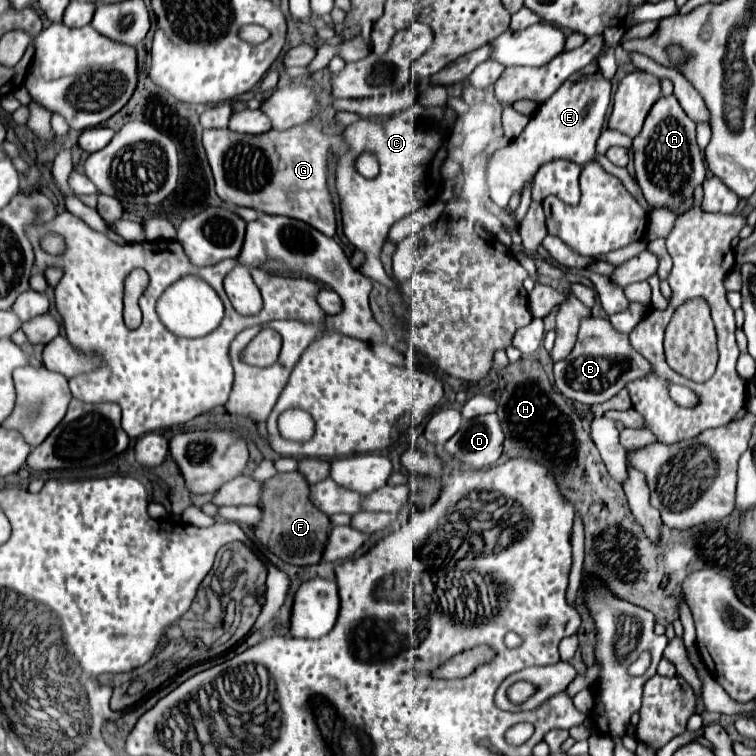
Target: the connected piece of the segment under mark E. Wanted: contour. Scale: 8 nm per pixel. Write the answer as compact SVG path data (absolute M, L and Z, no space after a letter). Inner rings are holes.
M598 64L574 72L546 102L542 102L528 126L508 146L496 150L488 166L488 192L496 206L508 208L514 192L522 194L524 186L536 176L538 168L552 160L572 160L580 166L594 158L594 146L604 126L610 104L612 84L604 78Z

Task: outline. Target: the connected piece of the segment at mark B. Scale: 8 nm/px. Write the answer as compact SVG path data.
M588 316L580 322L578 342L572 354L554 364L554 384L562 396L582 404L602 404L618 394L628 382L650 372L648 360L632 348L630 336L612 328L608 318Z

